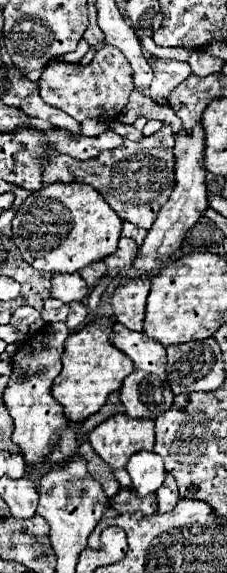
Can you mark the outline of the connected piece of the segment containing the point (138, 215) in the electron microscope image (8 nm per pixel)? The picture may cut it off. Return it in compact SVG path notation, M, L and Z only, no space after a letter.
M169 125L151 137L143 137L139 143L125 141L115 151L103 151L99 159L89 159L85 163L71 159L69 155L51 155L47 159L47 171L43 171L43 185L61 183L89 183L93 185L111 209L137 227L151 229L159 209L167 203L175 185L175 155L173 155L173 135Z

